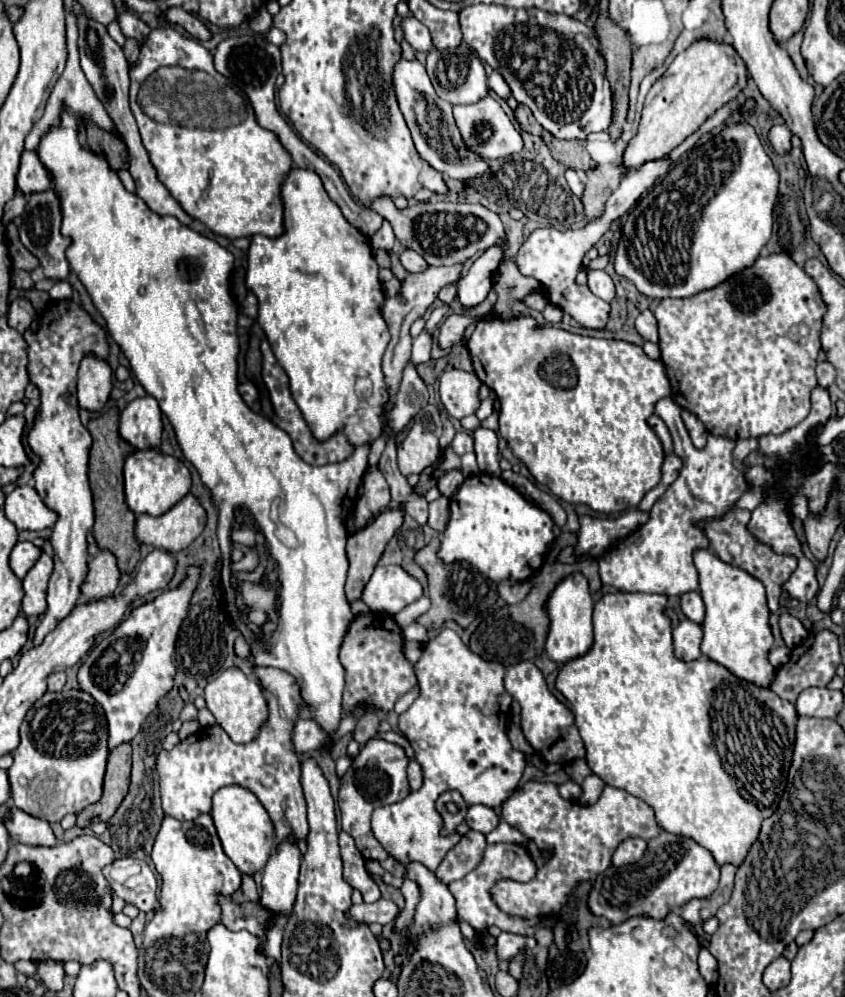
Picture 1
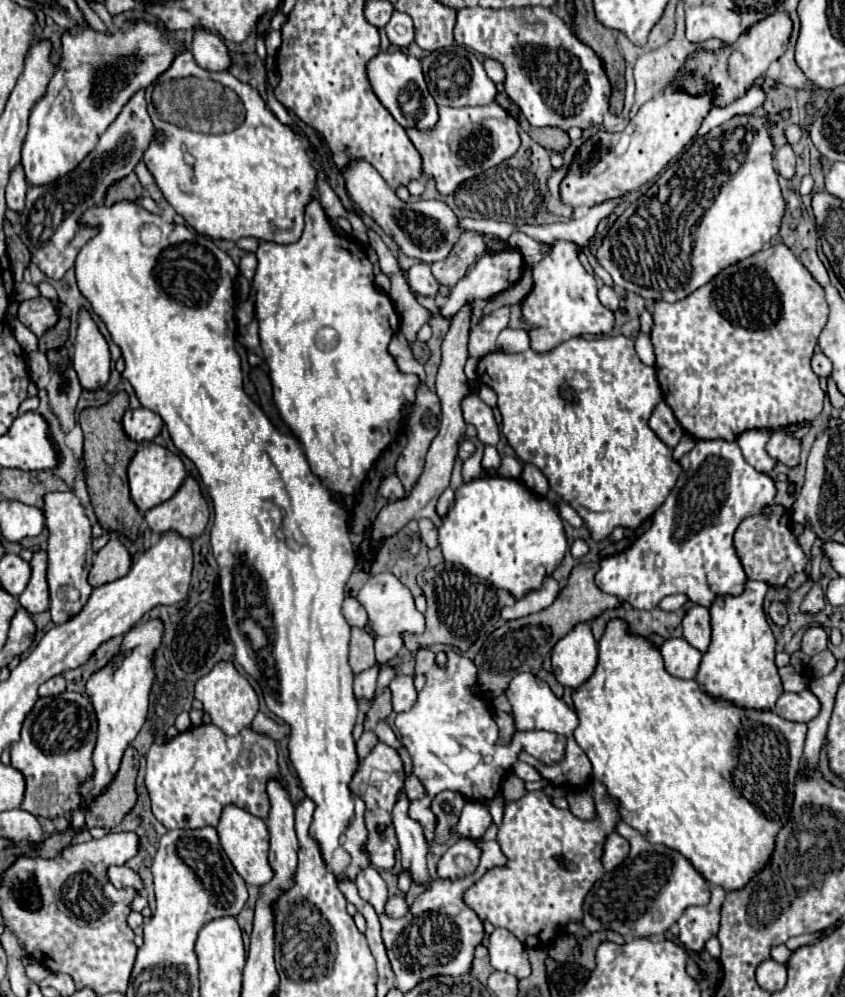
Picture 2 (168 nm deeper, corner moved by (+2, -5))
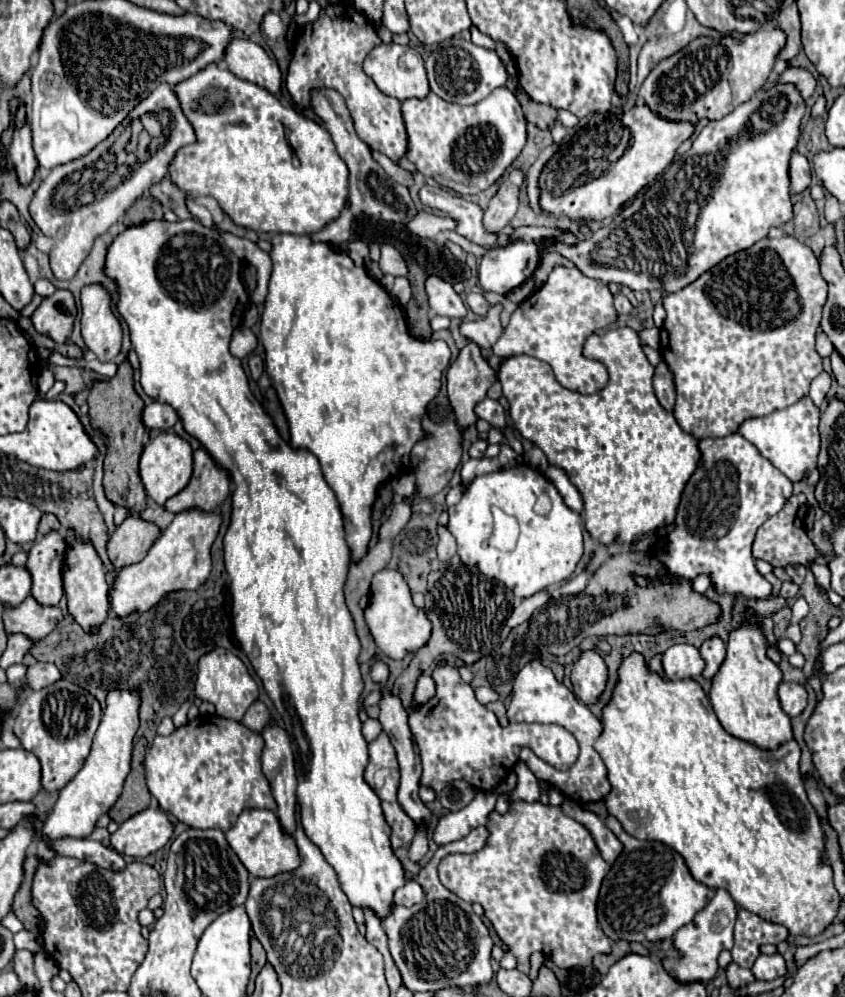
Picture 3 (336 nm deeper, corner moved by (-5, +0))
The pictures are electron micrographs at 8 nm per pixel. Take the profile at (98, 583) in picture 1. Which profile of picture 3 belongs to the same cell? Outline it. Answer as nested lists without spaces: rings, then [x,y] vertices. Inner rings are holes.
[[[130,515],[112,533],[108,547],[106,547],[108,559],[112,561],[116,571],[120,571],[126,565],[138,563],[140,559],[144,559],[144,555],[148,553],[156,537],[158,537],[156,525],[146,523],[138,515]]]

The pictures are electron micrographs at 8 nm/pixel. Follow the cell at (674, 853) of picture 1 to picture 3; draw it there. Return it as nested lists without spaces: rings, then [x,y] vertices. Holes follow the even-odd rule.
[[[608,815],[604,823],[618,835],[624,851],[602,881],[598,897],[598,925],[612,941],[660,941],[672,937],[708,905],[714,889],[696,881],[682,855],[672,847],[658,841],[638,841],[628,835],[612,815]]]

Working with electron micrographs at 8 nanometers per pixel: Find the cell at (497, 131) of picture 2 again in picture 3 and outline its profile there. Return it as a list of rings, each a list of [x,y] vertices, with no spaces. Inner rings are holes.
[[[506,87],[492,91],[492,95],[470,107],[448,103],[434,93],[430,93],[428,99],[406,99],[402,103],[402,115],[410,143],[406,157],[416,165],[422,175],[432,177],[440,187],[452,189],[462,195],[472,195],[488,189],[508,169],[508,165],[520,155],[526,145],[526,119],[522,107],[514,93]]]

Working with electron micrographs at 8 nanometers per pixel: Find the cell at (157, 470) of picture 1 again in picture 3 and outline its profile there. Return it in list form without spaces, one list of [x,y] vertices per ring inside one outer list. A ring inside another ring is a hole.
[[[160,433],[146,447],[140,457],[140,477],[146,489],[146,495],[152,497],[158,505],[164,505],[166,499],[180,493],[192,475],[192,449],[188,441],[180,439],[176,433]]]

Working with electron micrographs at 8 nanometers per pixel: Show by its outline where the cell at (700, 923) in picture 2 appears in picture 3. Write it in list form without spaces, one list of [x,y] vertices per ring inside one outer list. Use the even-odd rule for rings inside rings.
[[[716,889],[714,899],[694,915],[690,923],[680,927],[674,935],[674,945],[684,953],[684,961],[676,961],[676,965],[668,965],[668,971],[680,981],[710,981],[718,971],[718,953],[722,949],[732,949],[732,931],[736,921],[736,903],[724,889]]]

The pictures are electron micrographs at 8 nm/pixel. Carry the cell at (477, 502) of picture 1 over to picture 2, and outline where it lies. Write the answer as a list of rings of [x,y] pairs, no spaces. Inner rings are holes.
[[[503,476],[475,478],[463,482],[455,490],[455,504],[443,518],[443,526],[439,528],[439,542],[447,562],[465,566],[471,574],[489,580],[495,588],[503,588],[511,592],[517,600],[541,588],[543,580],[559,568],[569,548],[563,530],[563,520],[555,512],[551,502],[547,498],[533,494],[521,480],[503,478]]]

